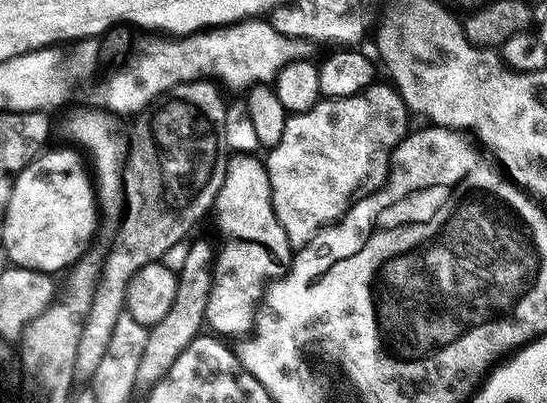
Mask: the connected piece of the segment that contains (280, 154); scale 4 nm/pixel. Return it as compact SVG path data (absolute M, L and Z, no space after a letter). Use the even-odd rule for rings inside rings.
M372 84L365 93L353 96L323 98L313 108L290 115L285 132L281 132L281 140L266 151L265 165L271 185L273 212L277 212L277 220L281 228L285 228L285 236L292 248L307 246L313 236L344 218L357 199L375 194L387 183L391 154L409 133L409 108L394 85L379 85Z

